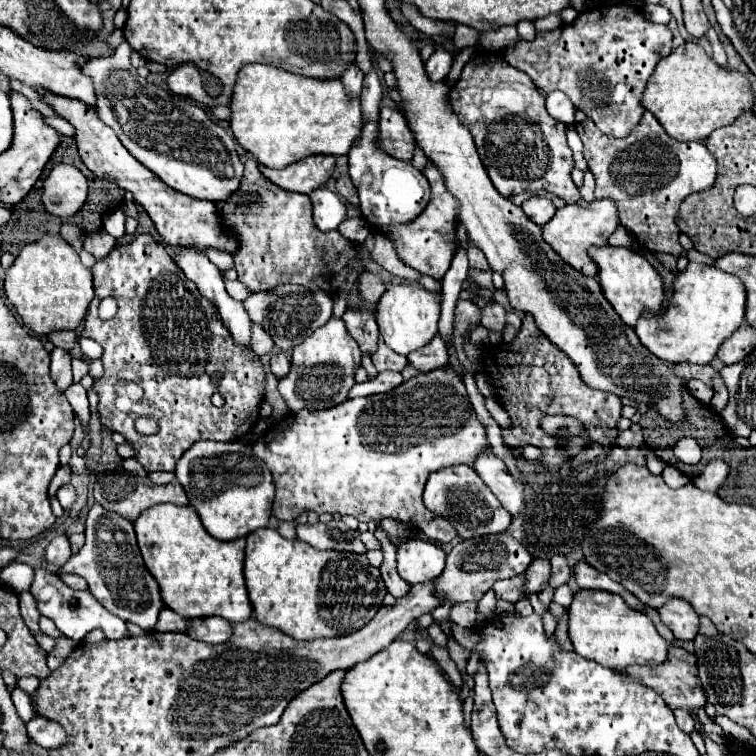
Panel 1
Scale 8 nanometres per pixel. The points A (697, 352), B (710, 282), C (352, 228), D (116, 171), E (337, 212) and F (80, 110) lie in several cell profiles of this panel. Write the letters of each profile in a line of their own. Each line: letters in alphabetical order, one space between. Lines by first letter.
A B
C
D F
E

